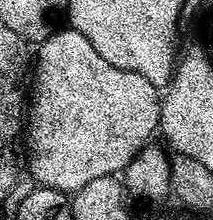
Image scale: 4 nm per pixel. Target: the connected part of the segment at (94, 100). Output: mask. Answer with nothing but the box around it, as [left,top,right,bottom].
[25,28,161,194]

